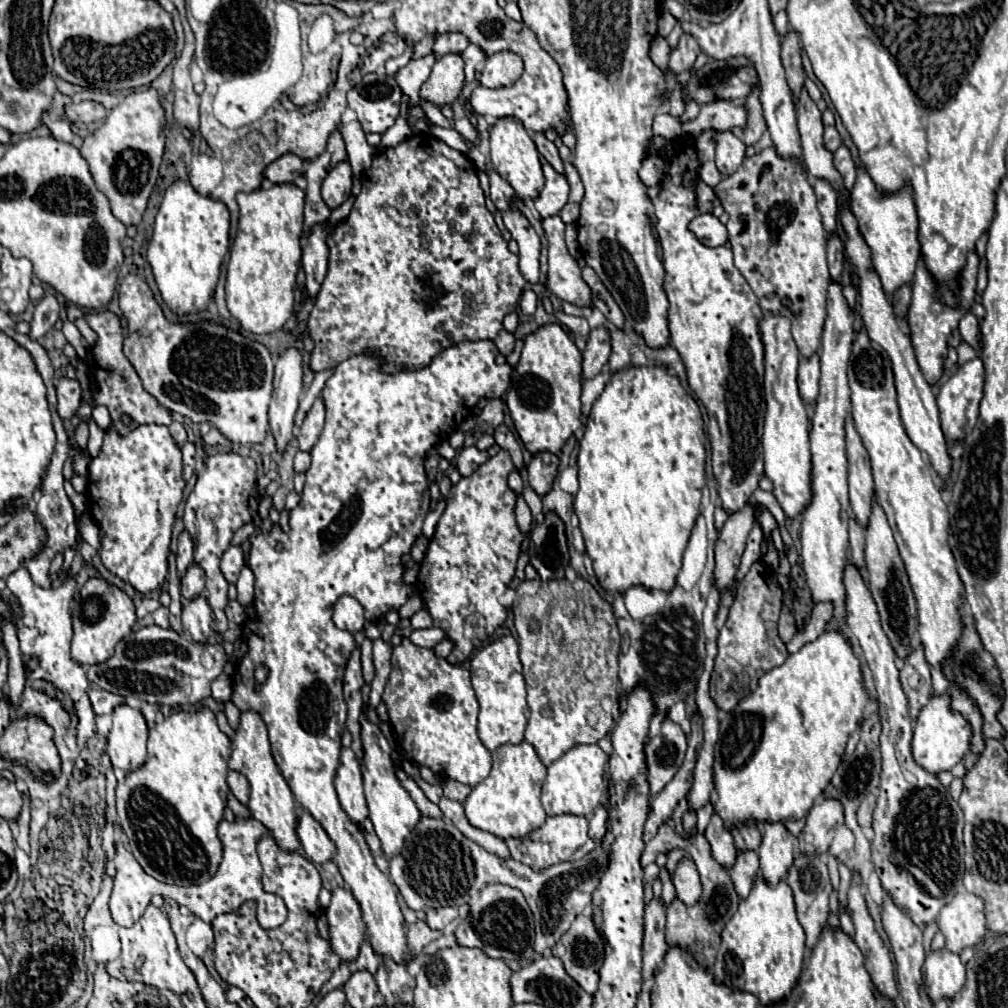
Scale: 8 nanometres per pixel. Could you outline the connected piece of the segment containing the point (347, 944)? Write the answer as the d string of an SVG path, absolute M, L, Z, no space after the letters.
M349 888L333 890L327 918L331 926L333 952L341 960L355 960L359 946L365 940L365 920L361 916L361 906Z

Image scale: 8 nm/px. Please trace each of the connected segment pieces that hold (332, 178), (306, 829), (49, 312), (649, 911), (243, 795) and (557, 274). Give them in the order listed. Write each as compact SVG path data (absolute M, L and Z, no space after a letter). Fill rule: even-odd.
M341 162L337 164L329 174L327 178L323 180L323 186L321 186L321 196L325 200L325 204L335 210L339 208L351 194L351 166L349 162Z
M307 810L299 812L295 832L305 850L305 856L311 858L315 864L323 864L335 856L333 842L329 840L321 824Z
M43 296L39 304L35 306L33 320L31 320L31 332L29 336L33 340L39 340L43 334L47 334L53 324L59 320L59 302L55 296Z
M653 898L645 904L645 938L643 938L643 978L651 978L659 968L665 942L665 906L661 898Z
M231 770L229 776L227 776L227 784L229 784L229 790L233 792L233 796L241 804L247 804L247 800L249 800L249 782L245 780L245 776Z
M559 216L543 220L543 230L549 240L549 274L547 288L553 296L577 306L591 304L591 290L581 278L581 268L565 246L565 224Z

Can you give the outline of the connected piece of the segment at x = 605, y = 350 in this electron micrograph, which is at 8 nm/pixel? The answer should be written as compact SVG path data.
M605 326L591 330L587 348L583 350L583 380L595 378L601 368L607 364L611 354L611 342L609 342L609 330Z

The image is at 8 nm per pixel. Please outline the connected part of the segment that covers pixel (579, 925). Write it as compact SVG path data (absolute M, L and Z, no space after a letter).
M579 914L571 928L561 936L559 944L553 948L555 956L559 956L563 960L563 966L567 970L567 974L587 992L587 994L595 994L597 990L597 982L599 982L599 968L603 964L603 940L599 938L591 914Z

